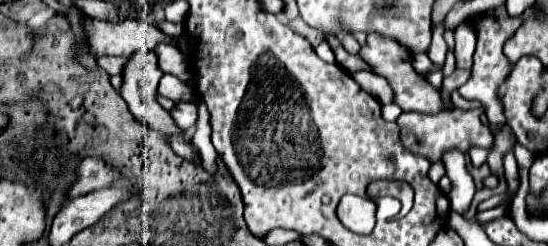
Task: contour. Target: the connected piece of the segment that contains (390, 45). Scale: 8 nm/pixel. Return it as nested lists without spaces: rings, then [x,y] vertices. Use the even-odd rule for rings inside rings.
[[[368,31],[366,35],[366,43],[362,45],[360,53],[364,63],[368,63],[372,67],[372,73],[384,77],[388,81],[388,85],[394,91],[394,103],[402,109],[402,111],[418,111],[418,113],[438,113],[442,109],[442,99],[440,93],[436,89],[430,87],[430,83],[420,77],[414,67],[412,67],[412,51],[404,45],[400,45],[396,39],[392,37],[384,37],[376,31]]]

